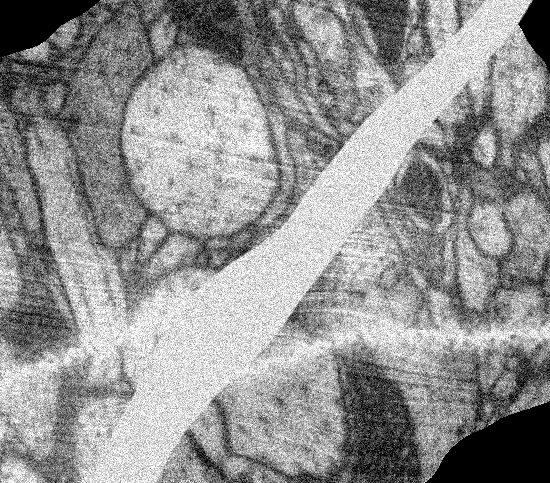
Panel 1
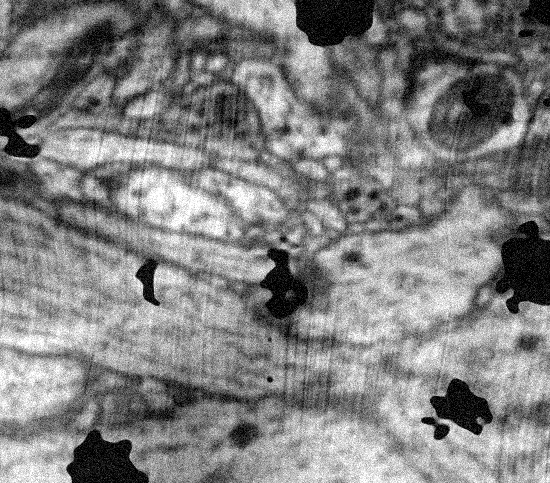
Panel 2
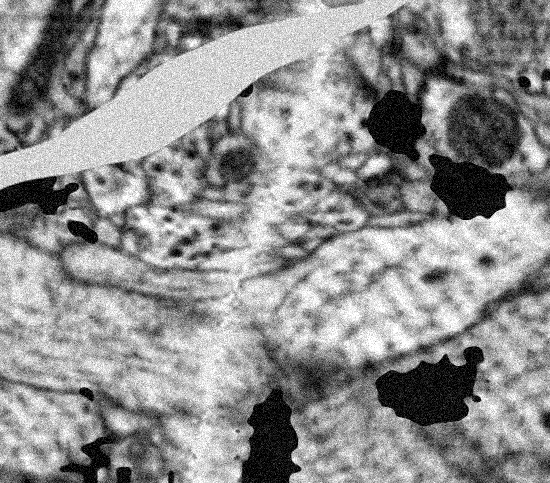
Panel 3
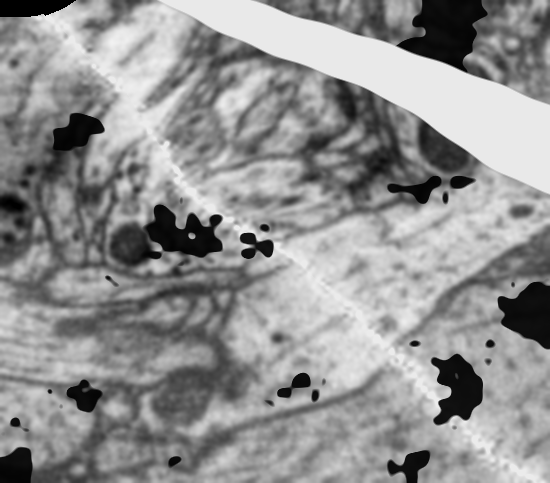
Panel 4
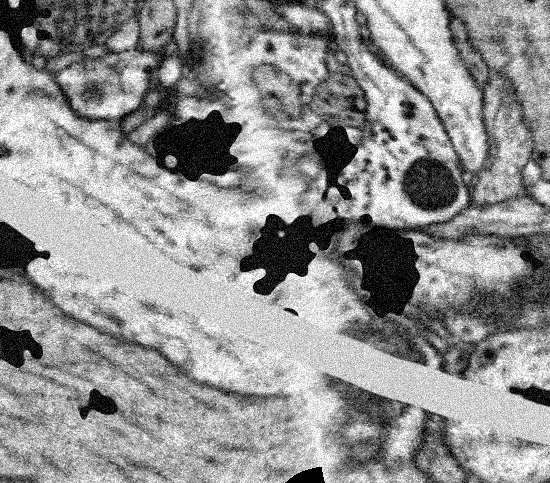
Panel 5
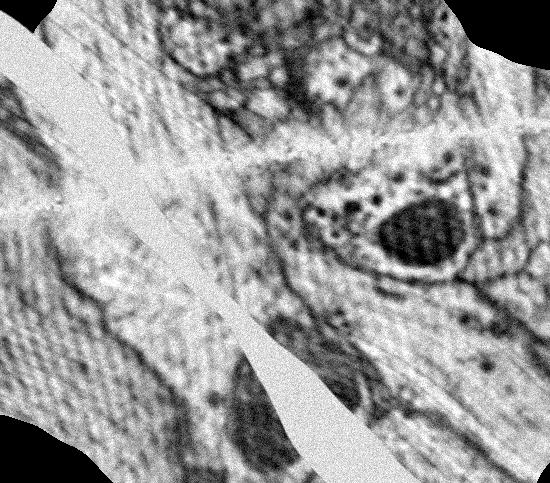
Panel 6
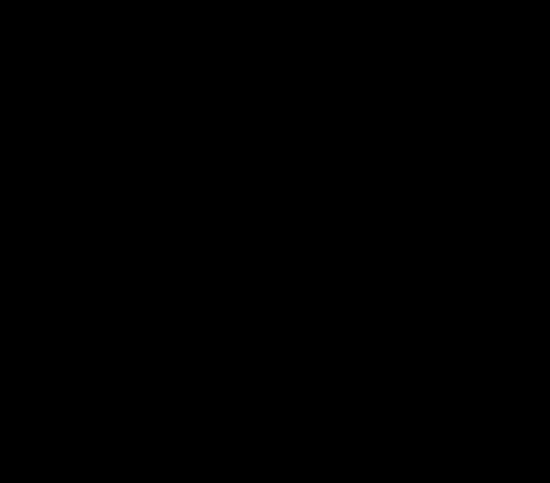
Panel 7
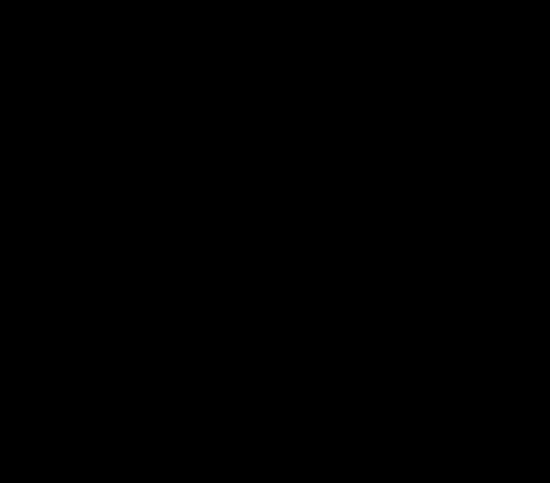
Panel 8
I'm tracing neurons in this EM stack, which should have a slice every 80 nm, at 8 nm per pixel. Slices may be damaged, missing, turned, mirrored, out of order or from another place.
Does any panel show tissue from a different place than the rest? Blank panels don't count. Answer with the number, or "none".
1

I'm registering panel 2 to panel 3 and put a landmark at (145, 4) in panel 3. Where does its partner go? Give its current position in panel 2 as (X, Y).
(174, 26)

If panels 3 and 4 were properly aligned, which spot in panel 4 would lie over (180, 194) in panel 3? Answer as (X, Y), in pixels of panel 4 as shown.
(144, 189)

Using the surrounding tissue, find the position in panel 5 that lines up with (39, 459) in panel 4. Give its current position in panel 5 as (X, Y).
(510, 469)

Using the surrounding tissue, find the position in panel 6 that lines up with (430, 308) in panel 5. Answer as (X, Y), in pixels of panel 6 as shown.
(375, 355)

